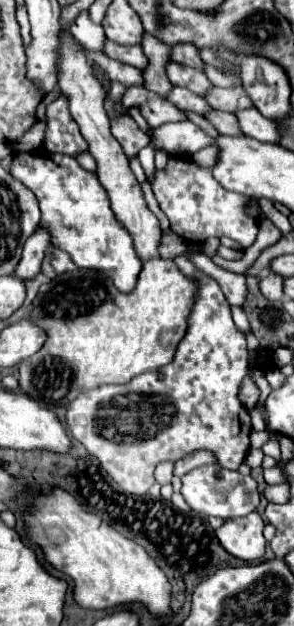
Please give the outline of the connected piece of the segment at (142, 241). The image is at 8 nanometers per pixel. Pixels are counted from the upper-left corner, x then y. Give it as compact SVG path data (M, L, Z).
M67 29L59 31L59 73L57 73L57 87L59 87L59 91L69 101L69 111L71 111L75 123L79 125L83 139L89 145L89 153L97 161L97 175L99 175L101 185L109 193L111 209L113 209L117 221L121 221L123 227L133 237L135 251L137 251L139 259L141 261L159 259L161 257L159 255L159 245L161 245L159 221L147 209L145 199L141 195L139 181L135 179L135 175L133 175L133 171L129 167L129 159L123 153L123 147L119 145L119 141L109 131L109 115L105 111L105 97L107 97L107 93L101 87L101 83L95 79L93 67L91 67L91 61L87 59L87 55L85 55L85 49L81 47L81 43Z

